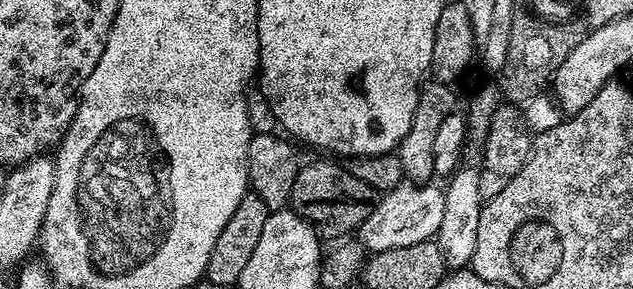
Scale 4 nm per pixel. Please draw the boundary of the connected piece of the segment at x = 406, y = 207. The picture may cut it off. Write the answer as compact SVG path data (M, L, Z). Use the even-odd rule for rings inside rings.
M401 181L376 201L373 212L369 212L367 219L359 226L358 241L364 251L371 254L385 252L389 248L405 248L409 244L432 241L441 228L444 207L445 194L439 186L437 188L435 184Z

